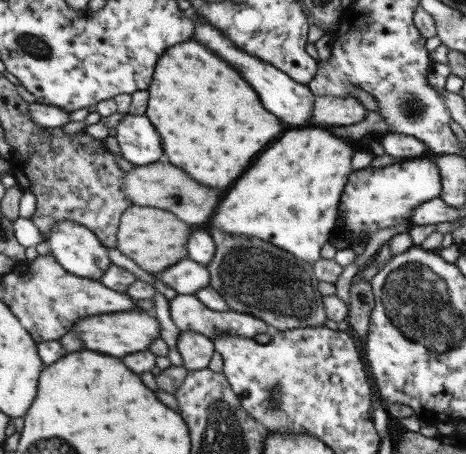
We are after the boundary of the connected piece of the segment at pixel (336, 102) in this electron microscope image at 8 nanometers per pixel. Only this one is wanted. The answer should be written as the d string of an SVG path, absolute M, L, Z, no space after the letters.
M314 94L314 108L312 108L312 115L310 115L309 126L350 126L362 122L366 119L368 111L358 99L351 95L345 95L344 98L339 96L330 96L329 94Z

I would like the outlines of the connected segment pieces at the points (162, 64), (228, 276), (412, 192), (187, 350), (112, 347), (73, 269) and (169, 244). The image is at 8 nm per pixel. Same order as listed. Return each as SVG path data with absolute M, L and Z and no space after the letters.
M196 40L171 46L158 59L152 77L151 85L147 88L150 100L145 116L150 118L150 122L162 136L164 152L170 158L168 162L180 166L204 186L226 188L236 182L236 178L242 176L244 168L248 170L250 162L256 158L256 152L264 150L288 128L274 114L262 108L258 94L240 76L240 72L232 68L232 64L228 64L216 52Z
M220 229L209 231L214 240L216 251L214 258L207 264L211 277L209 285L230 305L232 311L251 314L267 322L273 330L285 331L296 327L316 327L324 325L327 316L323 305L323 294L319 291L313 265L284 252L274 244L268 244L258 238L228 234Z
M425 157L401 160L384 168L367 167L353 171L340 197L337 214L341 214L343 223L335 233L340 233L342 239L347 238L351 247L353 243L359 242L359 238L366 240L378 230L404 222L409 222L412 226L410 212L413 208L439 197L441 190L440 170L436 162Z
M181 330L177 338L177 351L181 354L183 366L190 370L200 370L208 366L214 354L213 340L199 332Z
M143 309L88 316L74 326L74 332L82 338L84 348L96 350L96 352L102 352L108 356L116 356L116 358L124 358L124 356L128 356L132 352L140 352L140 350L148 351L148 346L161 336L158 319Z
M71 220L57 222L46 241L60 266L80 278L100 281L112 263L96 234Z
M133 204L122 213L116 246L142 270L157 276L159 272L164 272L169 266L187 257L186 243L193 229L193 226L182 222L173 212Z

